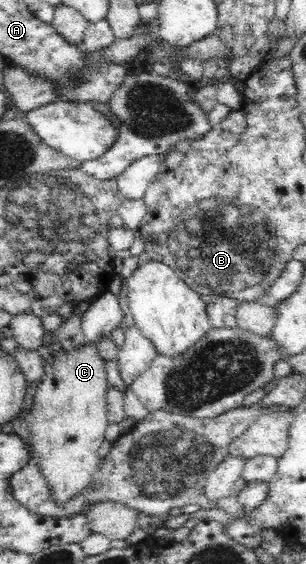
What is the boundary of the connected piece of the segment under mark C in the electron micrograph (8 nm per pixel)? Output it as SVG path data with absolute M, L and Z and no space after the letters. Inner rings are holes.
M65 342L63 348L55 347L52 354L52 374L46 373L44 380L37 385L29 430L35 460L48 482L52 502L62 506L88 489L98 468L98 449L105 440L104 433L109 425L109 385L106 360L100 357L95 345L85 343L74 348Z

